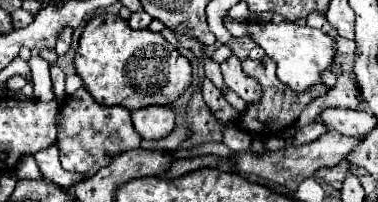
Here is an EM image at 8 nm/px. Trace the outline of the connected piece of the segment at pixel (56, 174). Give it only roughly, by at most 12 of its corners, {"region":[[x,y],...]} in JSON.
{"region":[[57,146],[33,156],[43,178],[59,186],[73,186],[83,180],[61,168]]}

